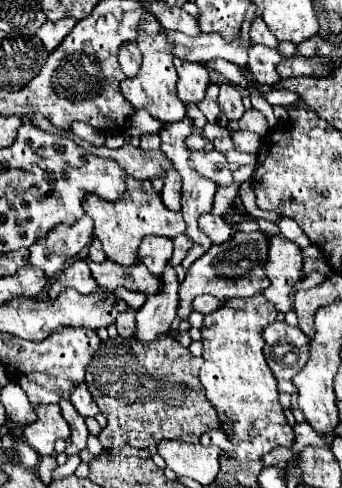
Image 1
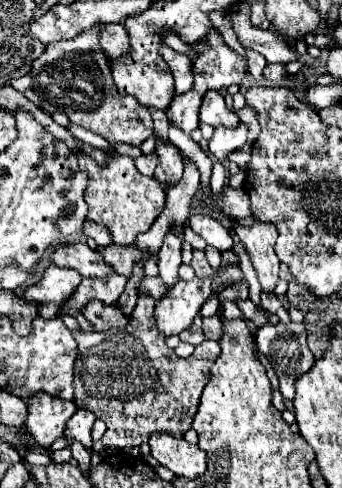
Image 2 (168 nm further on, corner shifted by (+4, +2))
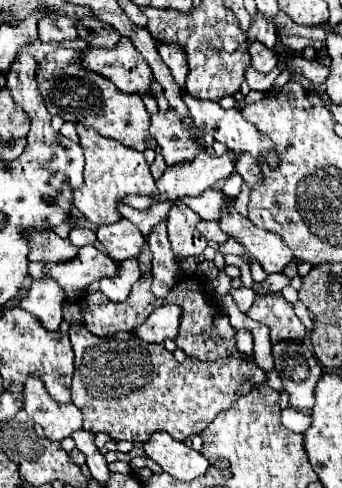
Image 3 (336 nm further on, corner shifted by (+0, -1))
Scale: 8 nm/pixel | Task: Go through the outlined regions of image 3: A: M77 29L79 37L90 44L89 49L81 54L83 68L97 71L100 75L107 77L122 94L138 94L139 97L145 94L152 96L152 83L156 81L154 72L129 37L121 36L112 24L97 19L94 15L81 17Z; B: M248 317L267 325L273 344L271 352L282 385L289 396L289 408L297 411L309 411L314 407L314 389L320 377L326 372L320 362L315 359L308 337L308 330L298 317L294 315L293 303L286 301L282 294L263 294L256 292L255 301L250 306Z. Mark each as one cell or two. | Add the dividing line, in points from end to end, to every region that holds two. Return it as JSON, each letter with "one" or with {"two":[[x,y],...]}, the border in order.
{"A":{"two":[[121,36],[119,41],[110,48],[90,47]]},"B":{"two":[[307,338],[279,339],[272,343]]}}

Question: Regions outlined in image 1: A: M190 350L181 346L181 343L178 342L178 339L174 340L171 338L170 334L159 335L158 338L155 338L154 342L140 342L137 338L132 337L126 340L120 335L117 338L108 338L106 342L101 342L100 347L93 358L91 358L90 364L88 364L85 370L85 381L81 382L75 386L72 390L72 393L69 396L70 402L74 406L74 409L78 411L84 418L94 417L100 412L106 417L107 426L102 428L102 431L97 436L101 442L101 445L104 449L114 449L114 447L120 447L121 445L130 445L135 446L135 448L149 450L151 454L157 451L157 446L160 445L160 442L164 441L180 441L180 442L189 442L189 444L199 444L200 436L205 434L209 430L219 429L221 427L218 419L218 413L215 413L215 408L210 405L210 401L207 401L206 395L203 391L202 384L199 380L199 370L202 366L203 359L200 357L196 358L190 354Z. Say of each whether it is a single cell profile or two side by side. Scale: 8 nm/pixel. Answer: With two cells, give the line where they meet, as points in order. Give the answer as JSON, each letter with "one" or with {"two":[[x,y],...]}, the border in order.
{"A":{"two":[[85,381],[86,388],[100,411]]}}

